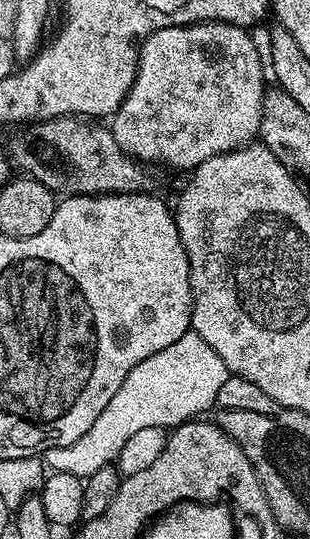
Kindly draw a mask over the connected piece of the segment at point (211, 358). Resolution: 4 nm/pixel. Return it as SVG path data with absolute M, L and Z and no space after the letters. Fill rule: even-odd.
M189 332L178 336L174 344L146 356L142 364L130 368L130 376L122 380L122 388L114 392L110 404L102 408L98 420L74 444L45 450L42 461L49 471L70 472L87 480L98 468L115 463L122 452L122 444L141 428L175 428L191 422L213 409L216 397L230 377L226 364L202 336Z

